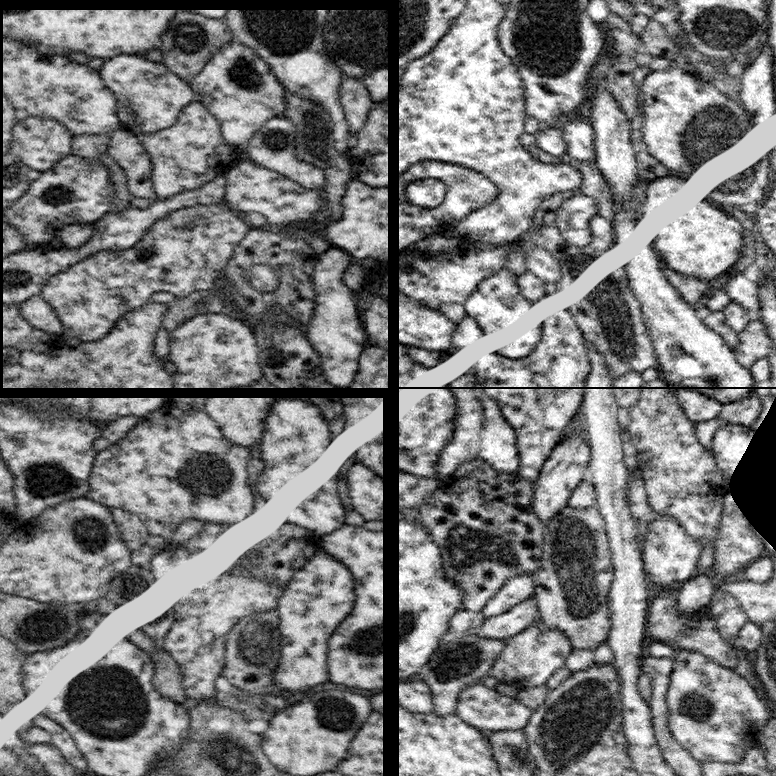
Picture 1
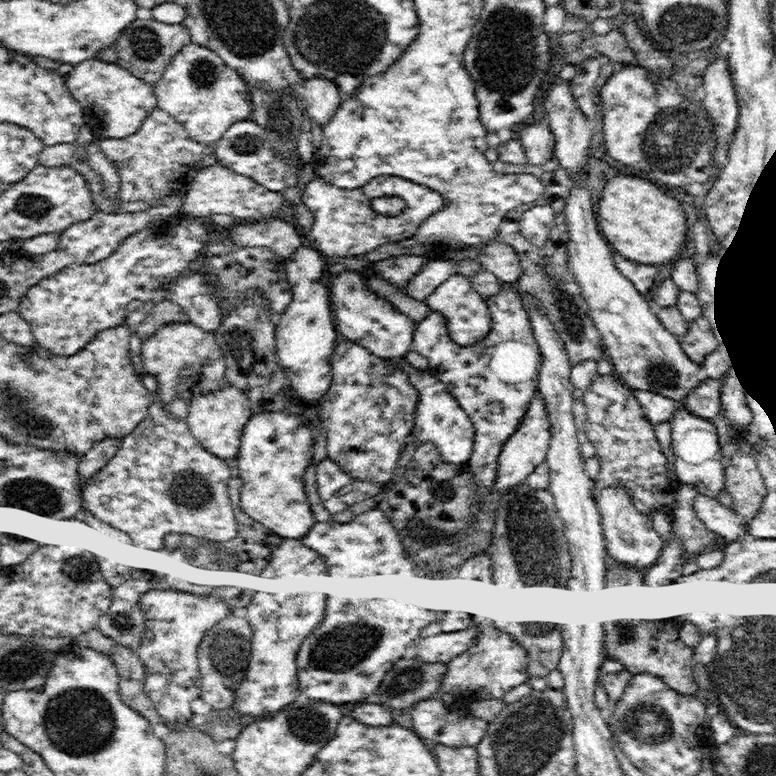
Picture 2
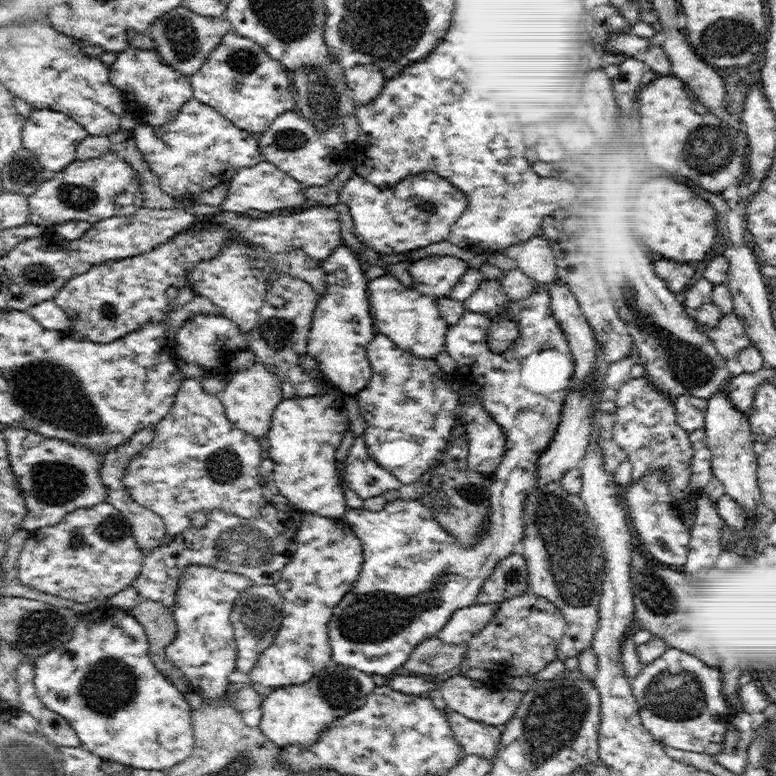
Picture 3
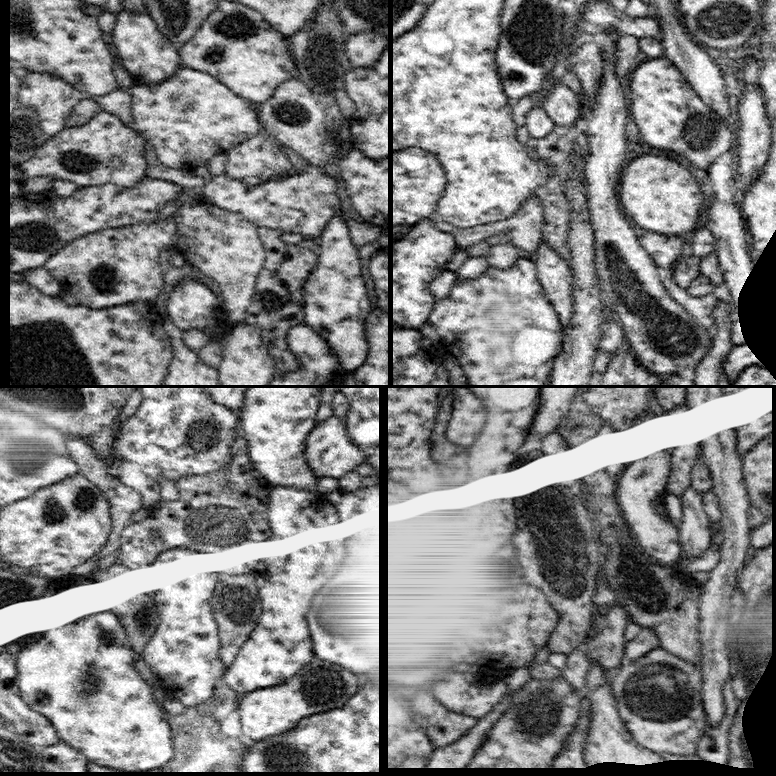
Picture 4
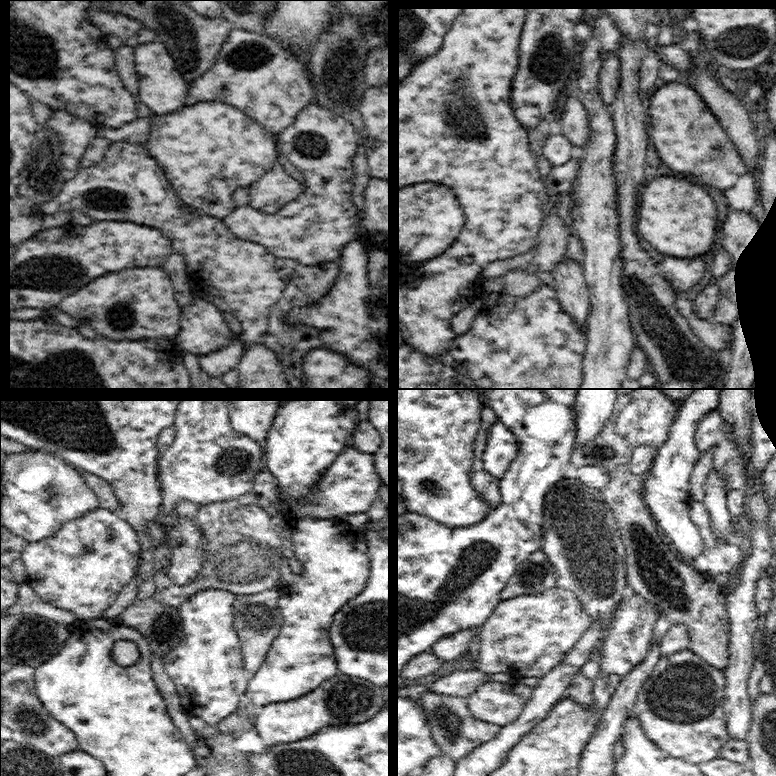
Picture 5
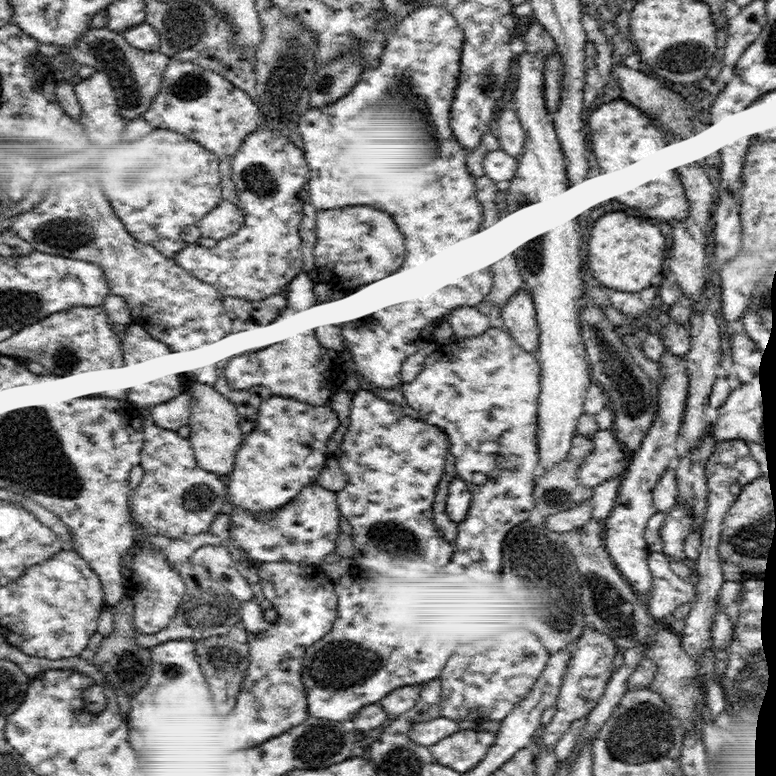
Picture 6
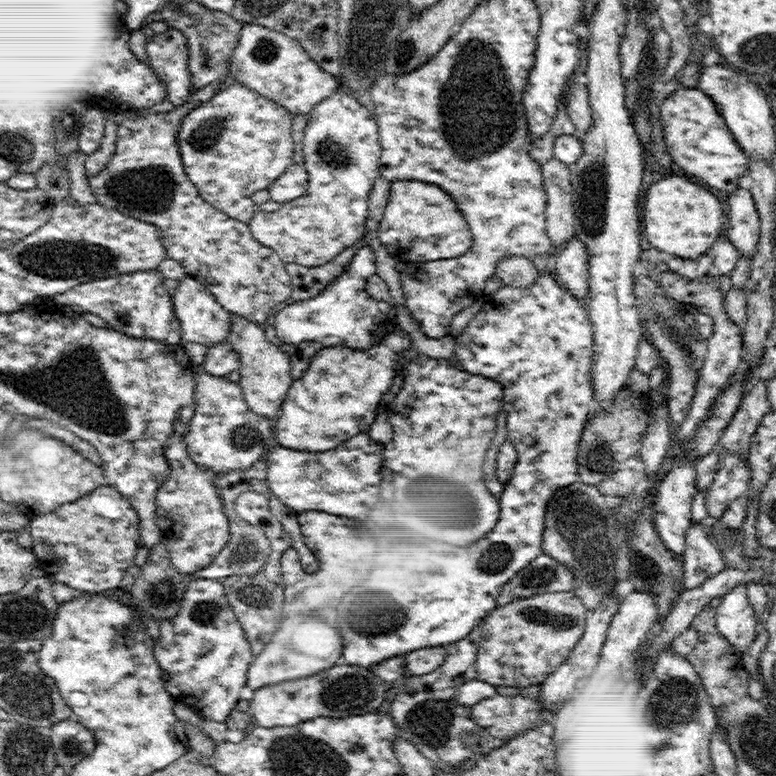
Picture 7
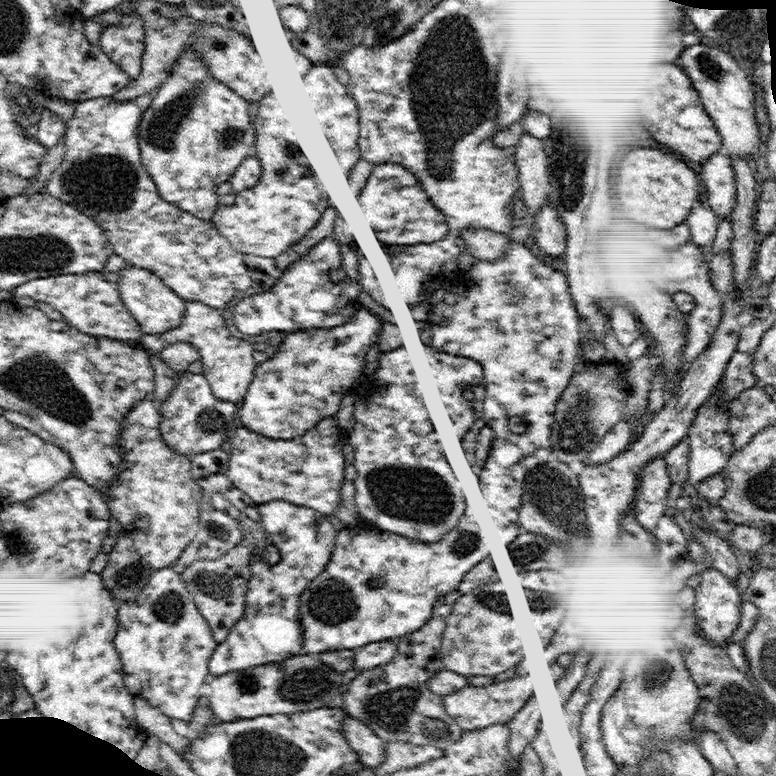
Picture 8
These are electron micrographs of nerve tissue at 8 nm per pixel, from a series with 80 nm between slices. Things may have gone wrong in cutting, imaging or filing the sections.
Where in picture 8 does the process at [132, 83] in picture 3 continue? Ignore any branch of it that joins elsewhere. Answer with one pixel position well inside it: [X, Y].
[123, 43]

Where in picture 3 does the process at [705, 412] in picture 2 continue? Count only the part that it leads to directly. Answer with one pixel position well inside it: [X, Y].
[741, 388]

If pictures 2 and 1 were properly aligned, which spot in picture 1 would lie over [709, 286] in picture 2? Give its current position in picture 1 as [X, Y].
[759, 291]

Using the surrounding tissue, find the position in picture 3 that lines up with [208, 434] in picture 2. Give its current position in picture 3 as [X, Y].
[241, 418]

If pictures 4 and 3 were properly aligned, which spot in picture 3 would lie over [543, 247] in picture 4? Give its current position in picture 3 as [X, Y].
[554, 271]

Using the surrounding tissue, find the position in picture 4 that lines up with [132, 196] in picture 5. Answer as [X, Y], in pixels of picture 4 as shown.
[115, 160]

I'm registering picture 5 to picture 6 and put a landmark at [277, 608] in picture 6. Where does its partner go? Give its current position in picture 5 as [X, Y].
[311, 565]

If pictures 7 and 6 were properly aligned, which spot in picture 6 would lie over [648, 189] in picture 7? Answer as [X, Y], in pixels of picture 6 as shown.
[588, 223]

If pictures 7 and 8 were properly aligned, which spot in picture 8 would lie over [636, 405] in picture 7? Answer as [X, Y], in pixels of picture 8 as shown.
[612, 384]

